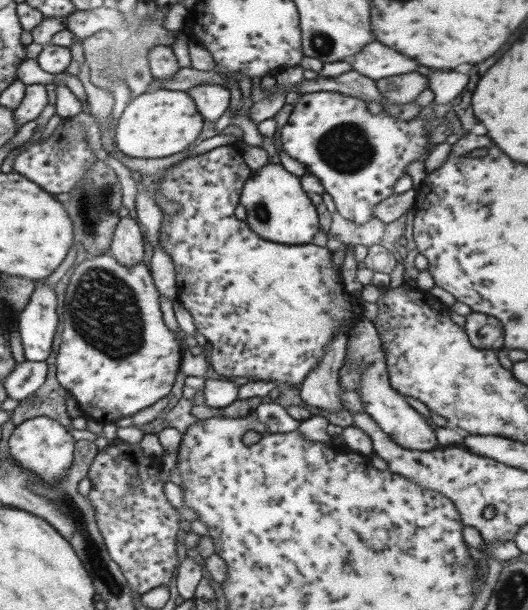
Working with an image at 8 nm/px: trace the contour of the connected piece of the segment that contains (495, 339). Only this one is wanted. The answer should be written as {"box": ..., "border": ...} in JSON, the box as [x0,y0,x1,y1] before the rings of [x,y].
{"box":[464,312,504,350],"border":[[[472,312],[466,319],[464,328],[475,348],[495,350],[504,348],[504,327],[495,317]]]}

